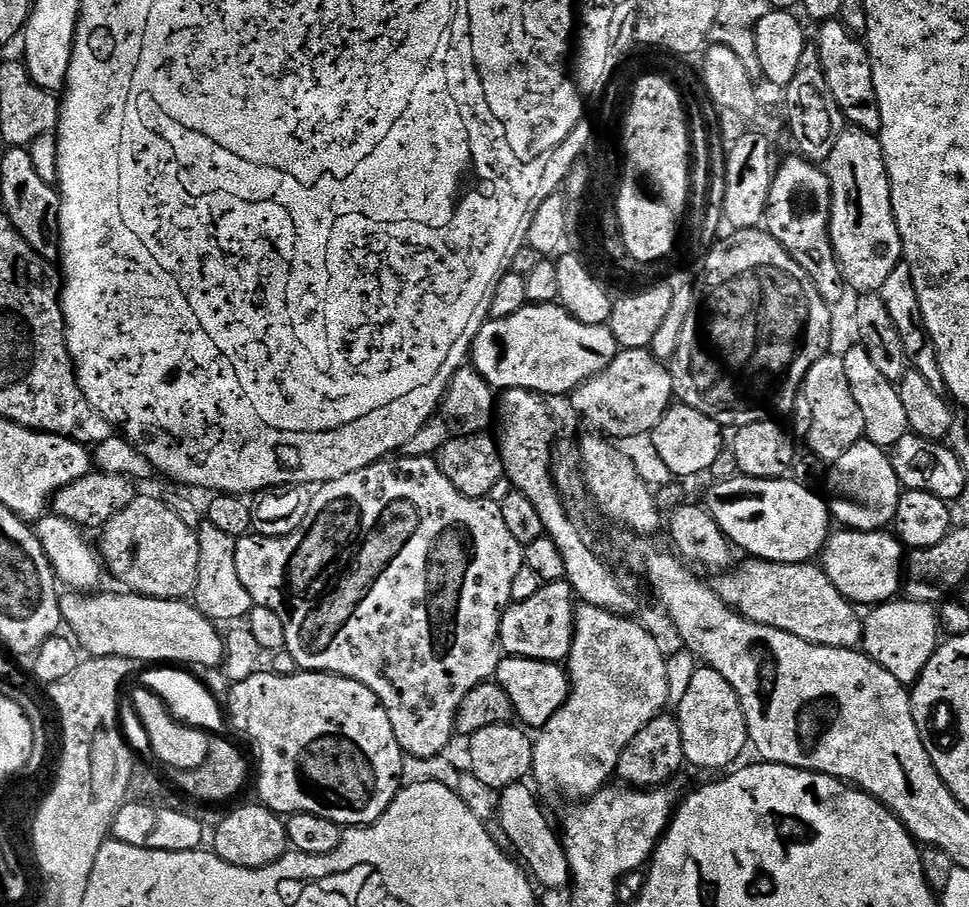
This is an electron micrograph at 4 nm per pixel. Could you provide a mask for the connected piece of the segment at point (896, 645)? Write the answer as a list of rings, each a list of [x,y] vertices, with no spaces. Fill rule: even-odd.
[[[893,598],[886,604],[877,604],[864,620],[863,651],[878,662],[882,670],[890,670],[894,678],[905,686],[916,683],[916,679],[926,670],[930,658],[941,643],[942,620],[931,603],[911,598]]]

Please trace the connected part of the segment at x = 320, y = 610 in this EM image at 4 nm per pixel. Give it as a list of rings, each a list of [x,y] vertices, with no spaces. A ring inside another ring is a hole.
[[[428,456],[385,458],[342,478],[321,484],[315,489],[306,522],[289,536],[257,536],[249,534],[236,541],[238,576],[252,596],[253,605],[274,610],[286,626],[286,652],[296,659],[295,667],[305,672],[332,672],[366,686],[388,711],[390,726],[398,738],[400,748],[409,756],[420,759],[439,757],[456,732],[456,715],[470,690],[479,684],[489,683],[496,675],[502,659],[500,623],[504,612],[513,603],[512,587],[518,570],[526,567],[525,545],[518,542],[506,528],[500,505],[488,500],[475,500],[462,494],[446,478],[439,463]]]

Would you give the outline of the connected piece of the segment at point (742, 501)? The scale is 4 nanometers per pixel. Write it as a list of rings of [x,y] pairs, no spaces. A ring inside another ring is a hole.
[[[737,474],[731,480],[721,480],[712,484],[712,493],[708,496],[706,507],[729,541],[739,551],[741,548],[742,551],[748,552],[744,554],[749,557],[769,560],[775,564],[807,564],[815,561],[823,553],[830,529],[833,527],[831,524],[834,524],[834,517],[830,511],[829,501],[823,500],[825,497],[821,493],[813,492],[799,479],[792,479],[759,480],[753,476]]]

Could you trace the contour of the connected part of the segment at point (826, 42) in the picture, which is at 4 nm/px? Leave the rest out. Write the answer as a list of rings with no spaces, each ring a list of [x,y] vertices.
[[[824,22],[820,28],[820,48],[818,55],[828,75],[828,85],[834,94],[834,100],[842,110],[845,121],[852,128],[860,128],[864,132],[879,133],[882,127],[882,114],[878,106],[878,98],[874,88],[874,70],[872,58],[867,47],[860,44],[843,28],[840,22]]]

